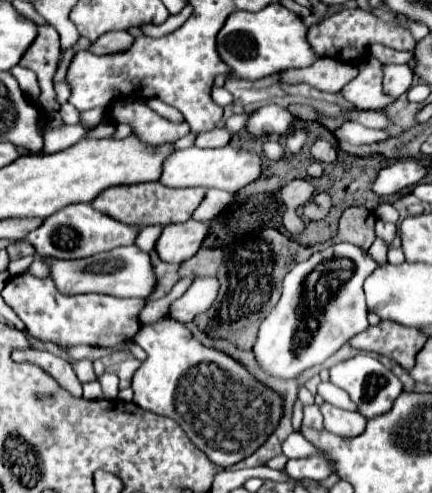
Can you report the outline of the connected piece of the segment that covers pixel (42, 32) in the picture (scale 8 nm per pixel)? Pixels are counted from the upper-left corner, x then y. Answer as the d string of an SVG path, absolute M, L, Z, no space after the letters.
M47 25L39 27L39 35L33 41L33 45L27 49L27 53L21 59L21 67L27 67L37 73L39 85L41 85L41 95L39 103L45 109L47 117L57 117L61 105L55 99L55 89L53 89L53 75L57 69L57 61L61 57L61 45L59 45L59 33Z

